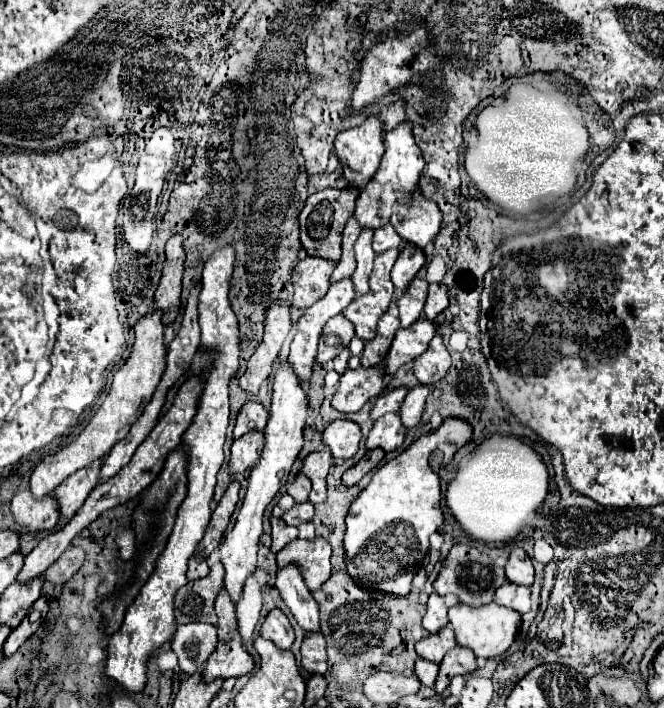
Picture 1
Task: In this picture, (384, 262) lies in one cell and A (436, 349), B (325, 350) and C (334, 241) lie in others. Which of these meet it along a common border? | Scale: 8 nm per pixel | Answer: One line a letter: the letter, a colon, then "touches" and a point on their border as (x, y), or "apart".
A: apart
B: touches (351, 323)
C: apart

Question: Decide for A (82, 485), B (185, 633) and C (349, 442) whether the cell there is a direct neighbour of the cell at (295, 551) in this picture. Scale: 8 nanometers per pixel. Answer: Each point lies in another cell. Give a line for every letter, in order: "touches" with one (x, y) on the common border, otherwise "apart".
A: apart
B: apart
C: apart

